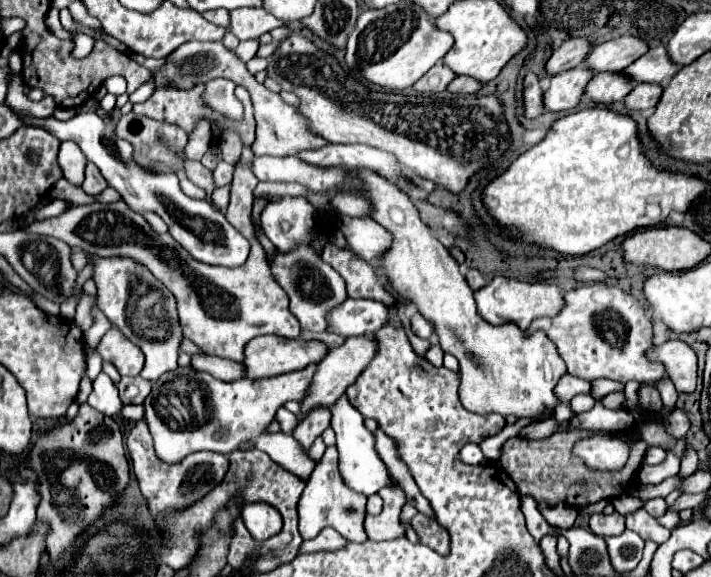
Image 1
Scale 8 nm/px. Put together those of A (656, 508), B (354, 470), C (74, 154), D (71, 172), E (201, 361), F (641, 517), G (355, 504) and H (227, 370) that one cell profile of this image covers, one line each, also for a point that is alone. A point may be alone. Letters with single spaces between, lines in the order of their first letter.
A
B
C D
E H
F
G

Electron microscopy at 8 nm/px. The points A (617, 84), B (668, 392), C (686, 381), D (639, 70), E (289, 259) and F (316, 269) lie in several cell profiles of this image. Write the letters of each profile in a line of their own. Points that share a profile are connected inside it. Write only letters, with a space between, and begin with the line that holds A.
A
B
C
D
E F

